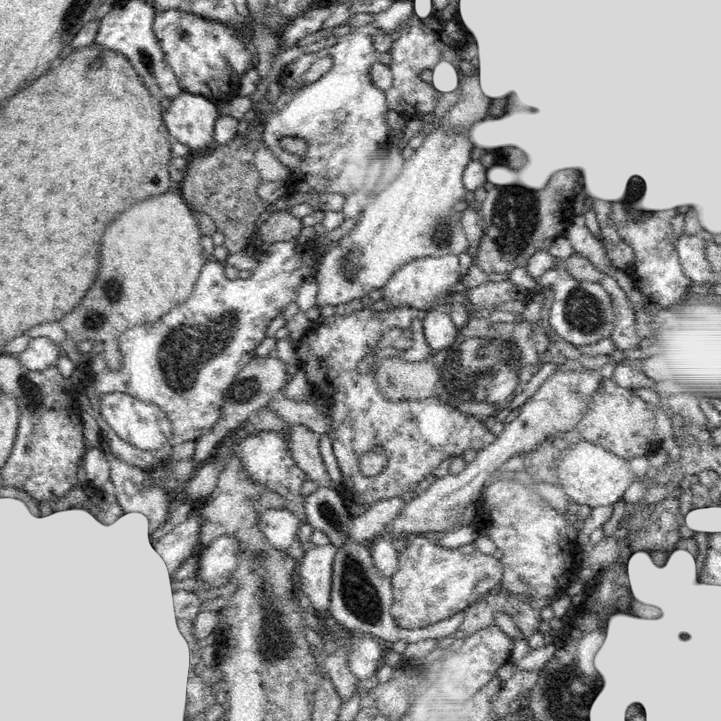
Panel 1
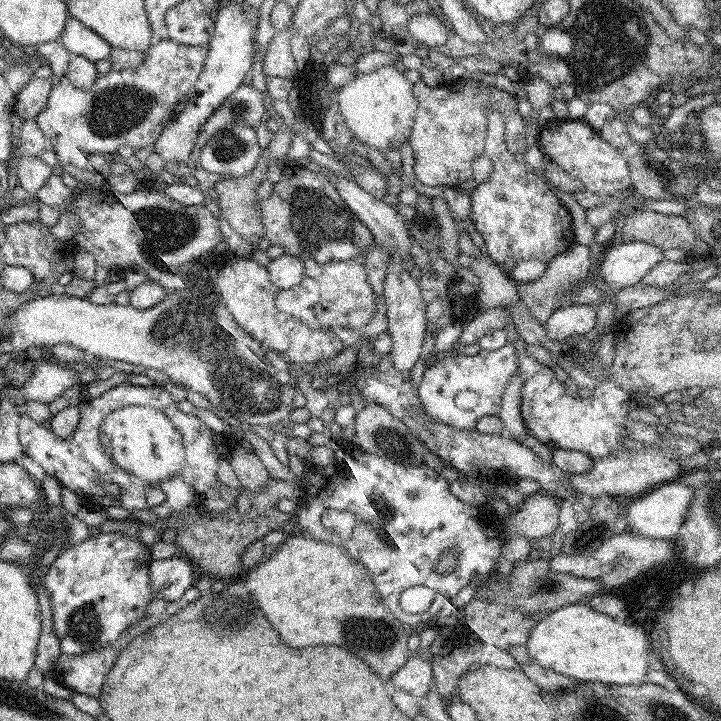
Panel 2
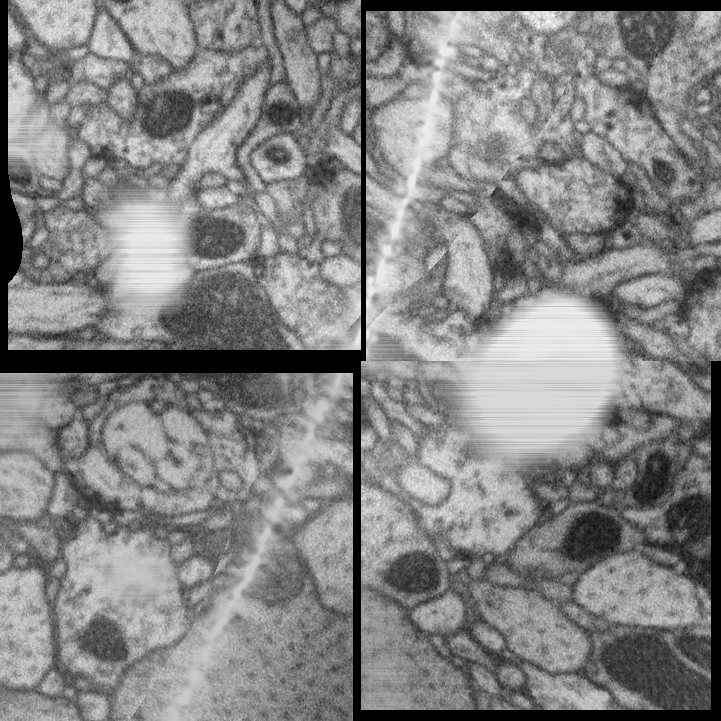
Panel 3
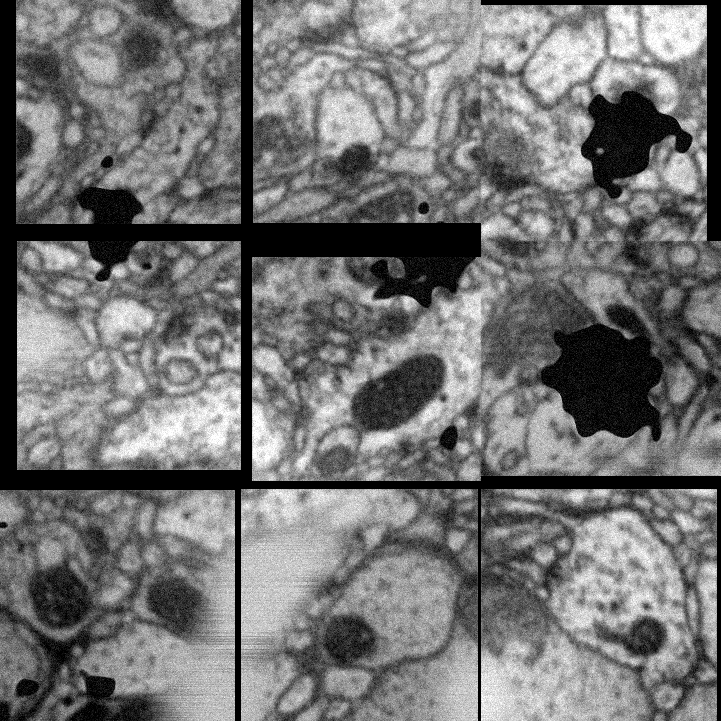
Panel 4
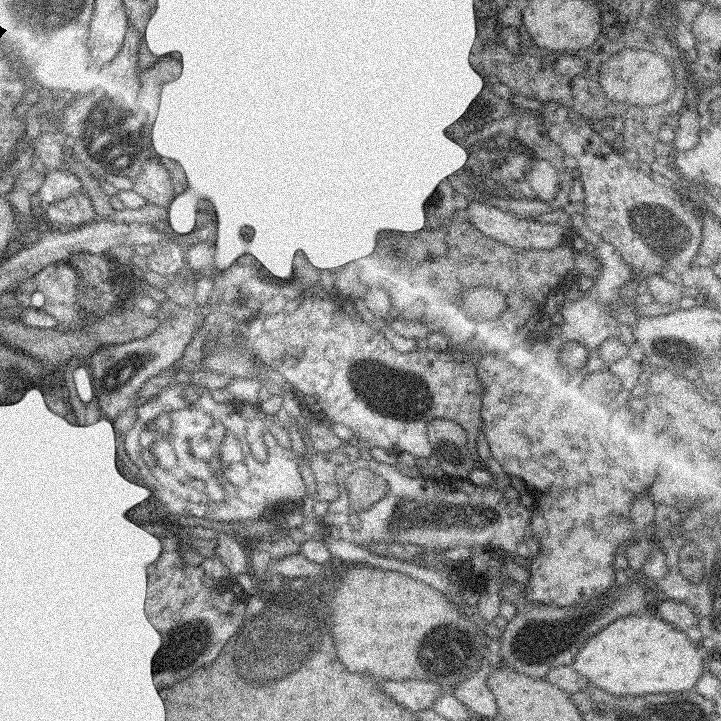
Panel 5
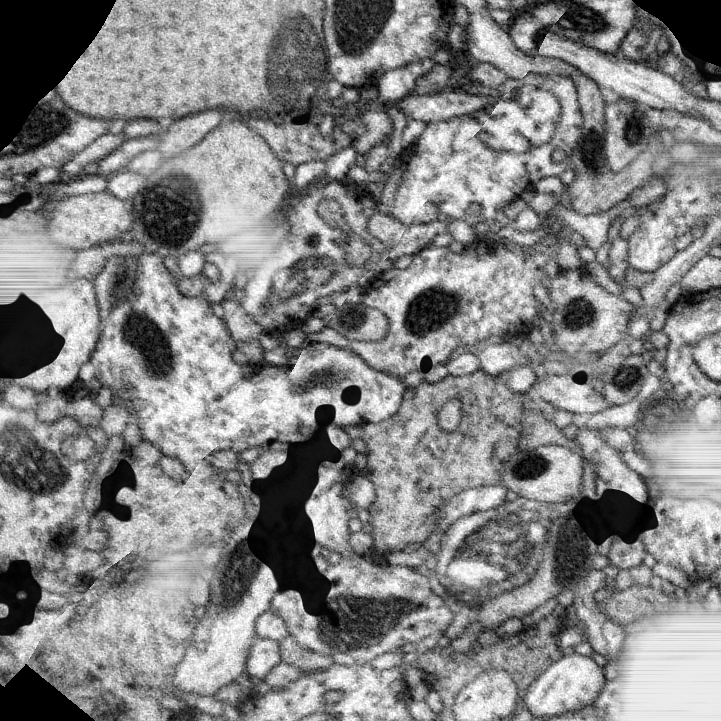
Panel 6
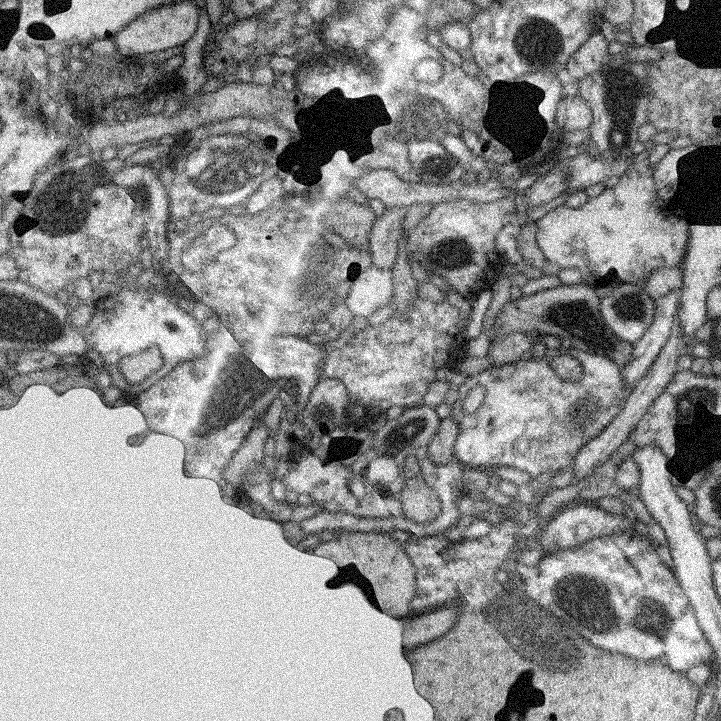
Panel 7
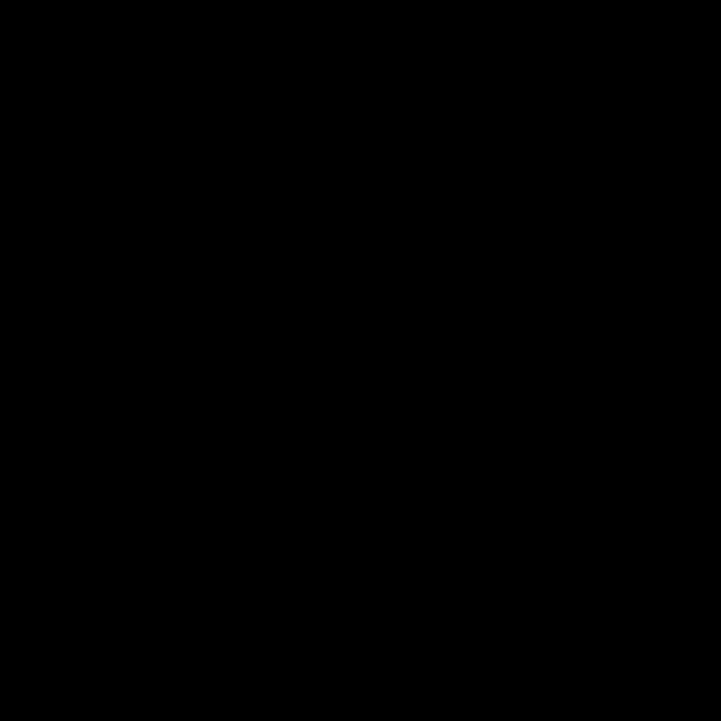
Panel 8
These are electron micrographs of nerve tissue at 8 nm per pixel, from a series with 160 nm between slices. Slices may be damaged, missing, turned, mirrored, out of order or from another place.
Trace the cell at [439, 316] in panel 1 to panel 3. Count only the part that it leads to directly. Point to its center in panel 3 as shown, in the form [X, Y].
[342, 271]

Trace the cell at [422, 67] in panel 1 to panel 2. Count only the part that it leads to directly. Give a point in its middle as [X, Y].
[49, 381]

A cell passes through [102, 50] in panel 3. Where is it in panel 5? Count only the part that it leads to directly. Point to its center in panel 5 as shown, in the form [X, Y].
[108, 27]

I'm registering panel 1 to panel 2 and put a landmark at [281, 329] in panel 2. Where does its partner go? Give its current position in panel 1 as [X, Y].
[384, 311]

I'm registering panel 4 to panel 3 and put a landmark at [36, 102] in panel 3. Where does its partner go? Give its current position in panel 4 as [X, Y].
[698, 111]

